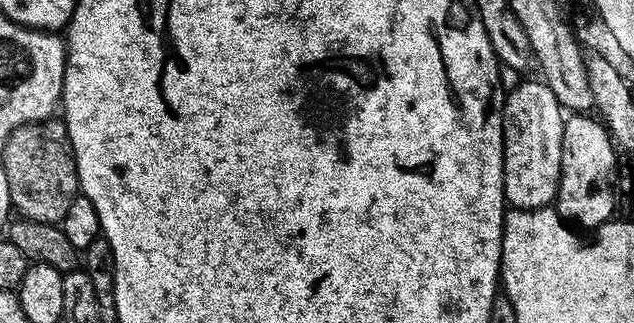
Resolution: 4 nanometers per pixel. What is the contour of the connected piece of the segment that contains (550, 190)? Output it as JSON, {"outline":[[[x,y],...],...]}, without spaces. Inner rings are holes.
{"outline":[[[541,80],[522,82],[505,95],[502,104],[502,151],[504,196],[515,210],[539,210],[558,197],[562,167],[564,111]]]}

